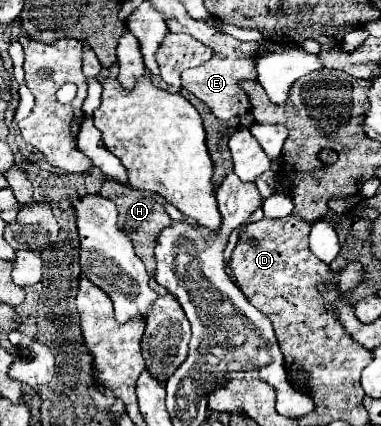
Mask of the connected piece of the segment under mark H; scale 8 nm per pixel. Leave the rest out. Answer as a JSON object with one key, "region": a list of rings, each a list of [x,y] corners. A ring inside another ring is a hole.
{"region":[[[105,181],[101,187],[101,195],[115,201],[117,211],[119,211],[119,227],[125,229],[127,237],[133,241],[135,245],[135,255],[145,263],[147,273],[155,275],[155,259],[153,259],[153,247],[155,247],[155,237],[159,235],[161,229],[165,229],[167,225],[171,225],[171,219],[167,215],[167,211],[163,209],[165,199],[159,197],[157,193],[151,191],[139,191],[115,181]]]}

